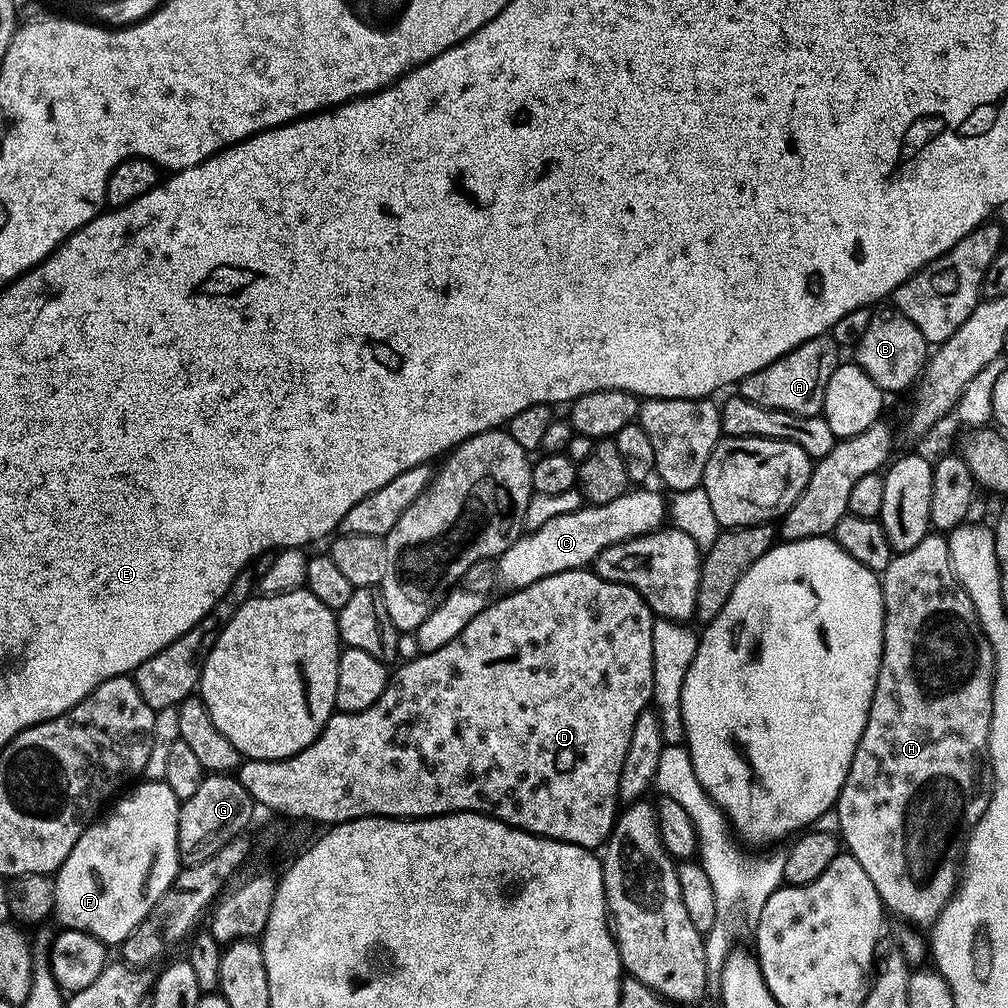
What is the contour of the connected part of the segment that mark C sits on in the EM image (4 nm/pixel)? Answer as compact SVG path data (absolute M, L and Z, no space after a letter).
M629 490L623 492L614 502L605 504L588 504L582 506L577 512L570 514L558 514L558 518L550 518L546 526L538 530L521 534L505 552L495 561L494 567L500 571L500 580L505 584L505 589L515 590L525 588L550 574L558 574L566 570L575 568L587 569L589 565L596 561L598 554L618 542L626 542L635 536L645 536L656 531L666 520L666 500L656 492L635 492Z

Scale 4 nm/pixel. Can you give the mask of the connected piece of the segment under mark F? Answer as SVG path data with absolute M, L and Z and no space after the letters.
M144 780L129 796L123 796L121 795L115 801L116 805L113 803L107 809L108 816L106 812L92 821L92 825L84 831L82 838L78 838L78 842L74 842L74 850L70 850L70 854L66 854L66 862L62 862L62 866L54 874L54 920L60 923L59 927L64 930L73 928L79 932L90 932L109 946L119 946L124 943L125 938L140 925L142 918L146 918L146 914L150 914L154 902L158 902L158 898L162 898L162 894L166 894L166 890L170 890L174 878L182 867L178 850L178 814L182 801L176 797L174 790L170 790L170 786L162 780Z

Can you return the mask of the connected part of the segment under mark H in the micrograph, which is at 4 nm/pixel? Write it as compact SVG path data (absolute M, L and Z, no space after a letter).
M930 534L918 542L918 546L910 546L910 550L893 555L890 566L882 573L880 589L884 595L884 645L880 669L876 679L874 698L870 702L868 721L862 730L862 738L856 747L854 758L850 762L850 770L846 774L846 782L836 800L835 811L838 814L840 830L839 839L846 849L847 855L853 856L866 870L870 882L874 882L874 890L878 890L880 901L885 909L897 912L912 926L931 926L942 914L942 910L950 902L956 892L958 869L962 864L964 845L974 826L986 814L986 806L992 797L992 764L988 761L988 739L990 738L990 718L992 717L992 695L994 694L994 674L996 659L992 653L990 642L978 622L978 614L974 610L974 602L970 602L970 594L958 582L952 569L950 546L947 535Z

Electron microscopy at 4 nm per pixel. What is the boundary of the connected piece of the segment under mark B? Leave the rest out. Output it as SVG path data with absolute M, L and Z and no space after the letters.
M891 306L879 308L875 309L877 312L869 318L864 333L861 336L859 333L855 341L854 360L862 370L866 370L866 374L870 374L870 378L880 387L881 392L891 394L891 392L906 391L907 393L919 380L924 365L930 359L930 345L922 330L918 330L918 326L914 326L914 322L906 318L906 314Z

